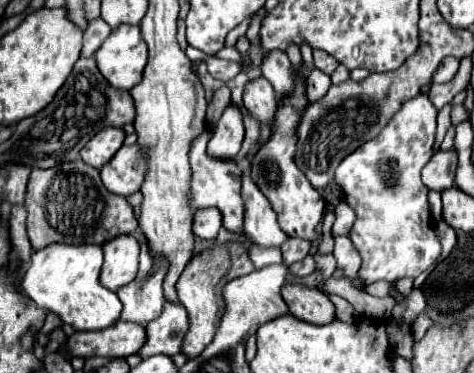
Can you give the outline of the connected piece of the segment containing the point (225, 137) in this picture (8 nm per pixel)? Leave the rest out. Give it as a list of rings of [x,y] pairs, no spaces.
[[[230,104],[218,126],[212,130],[212,138],[208,142],[208,156],[216,160],[234,160],[244,140],[244,126],[242,126],[242,114],[240,110]]]

